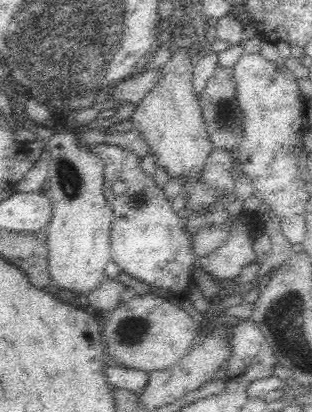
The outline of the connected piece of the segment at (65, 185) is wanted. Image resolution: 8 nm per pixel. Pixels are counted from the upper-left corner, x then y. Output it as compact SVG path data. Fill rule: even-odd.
M59 132L47 142L50 165L45 196L50 201L52 216L47 231L49 285L84 294L93 292L105 277L107 264L112 261L110 234L114 220L104 192L103 161L77 144L78 132Z

